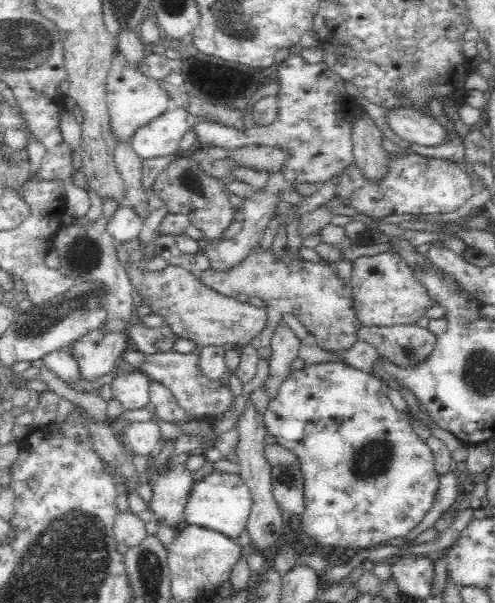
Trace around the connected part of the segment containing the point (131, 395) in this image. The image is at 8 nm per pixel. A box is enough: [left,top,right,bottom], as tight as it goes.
[110,370,150,409]

